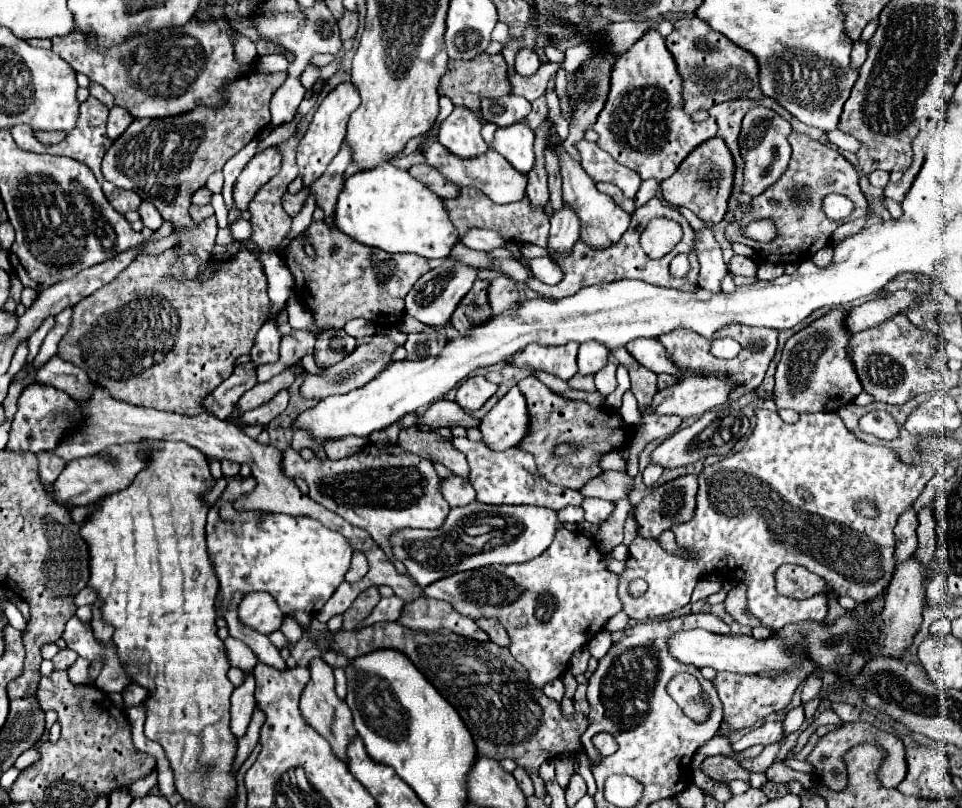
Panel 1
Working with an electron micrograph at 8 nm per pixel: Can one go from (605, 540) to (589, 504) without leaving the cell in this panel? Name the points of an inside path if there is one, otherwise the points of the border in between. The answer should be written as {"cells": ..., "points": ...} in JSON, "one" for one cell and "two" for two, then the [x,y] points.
{"cells":"two","points":[[599,526],[601,526],[610,516],[610,514],[614,511],[614,502]]}

